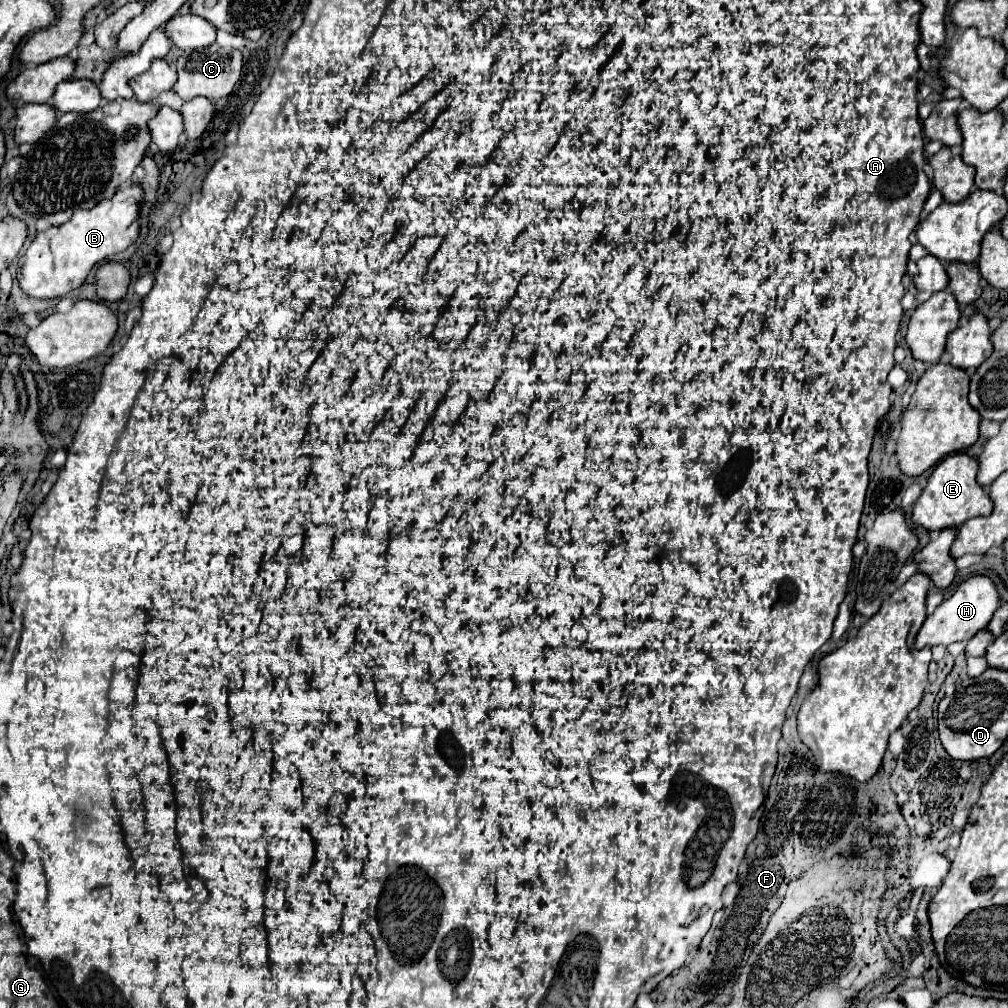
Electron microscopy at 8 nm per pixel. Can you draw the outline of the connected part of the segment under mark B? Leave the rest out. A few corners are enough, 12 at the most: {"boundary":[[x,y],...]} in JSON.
{"boundary":[[141,187],[33,239],[19,287],[63,297],[139,233]]}

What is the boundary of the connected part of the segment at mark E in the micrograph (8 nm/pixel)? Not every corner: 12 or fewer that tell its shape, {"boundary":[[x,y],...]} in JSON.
{"boundary":[[943,459],[911,511],[927,531],[991,515],[977,459]]}

